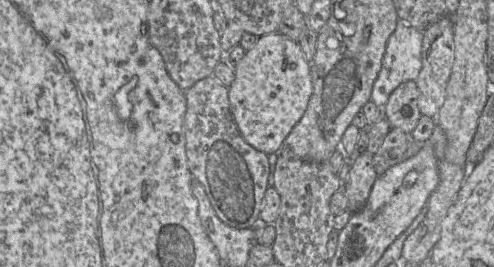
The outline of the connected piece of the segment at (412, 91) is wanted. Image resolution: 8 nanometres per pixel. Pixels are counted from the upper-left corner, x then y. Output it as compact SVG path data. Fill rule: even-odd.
M414 80L400 84L383 106L384 117L391 128L400 128L411 133L422 114L418 107L420 91Z

